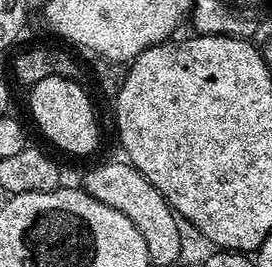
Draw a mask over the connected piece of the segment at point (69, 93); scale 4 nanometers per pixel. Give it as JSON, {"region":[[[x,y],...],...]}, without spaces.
{"region":[[[48,76],[40,84],[29,87],[30,114],[38,130],[58,150],[66,154],[90,154],[98,146],[98,118],[81,81]]]}

